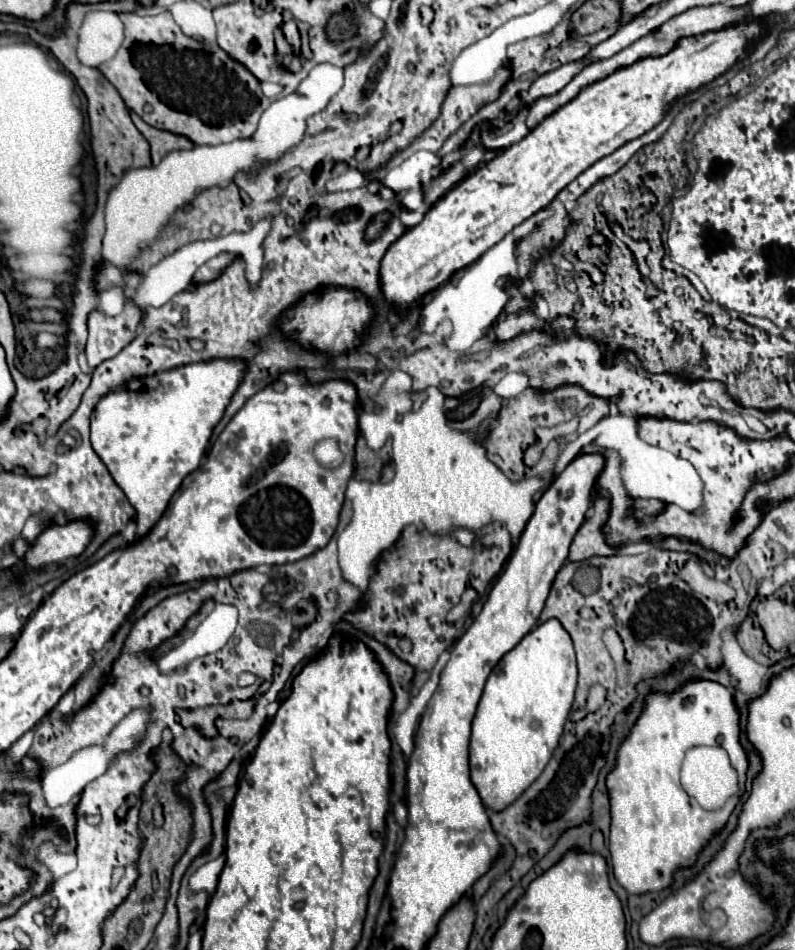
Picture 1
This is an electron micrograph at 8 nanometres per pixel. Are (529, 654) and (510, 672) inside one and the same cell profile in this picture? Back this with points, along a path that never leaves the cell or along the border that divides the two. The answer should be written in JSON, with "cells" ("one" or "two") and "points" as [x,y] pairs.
{"cells":"one","points":[[529,666]]}

